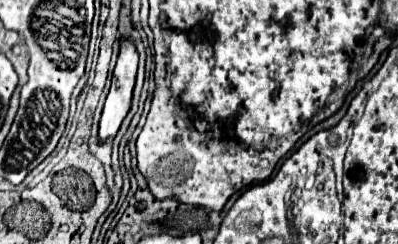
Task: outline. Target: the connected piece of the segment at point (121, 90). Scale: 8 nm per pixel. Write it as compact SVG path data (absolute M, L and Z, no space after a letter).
M120 38L120 56L114 68L112 86L106 96L106 104L102 110L102 118L98 124L98 142L106 142L108 138L116 136L124 116L130 110L134 80L138 68L138 52L130 40Z

